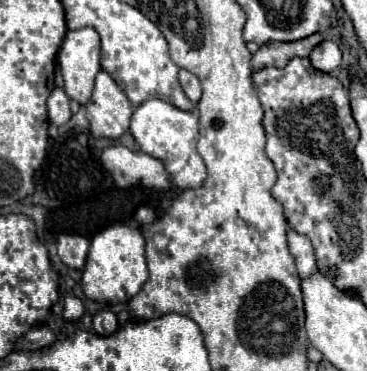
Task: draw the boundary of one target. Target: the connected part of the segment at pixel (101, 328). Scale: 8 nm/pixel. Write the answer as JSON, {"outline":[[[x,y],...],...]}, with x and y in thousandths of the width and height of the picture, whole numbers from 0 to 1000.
{"outline":[[[278,836],[256,852],[256,895],[267,906],[300,906],[322,889],[322,863],[316,863],[316,846],[311,841],[294,841],[294,836]]]}

